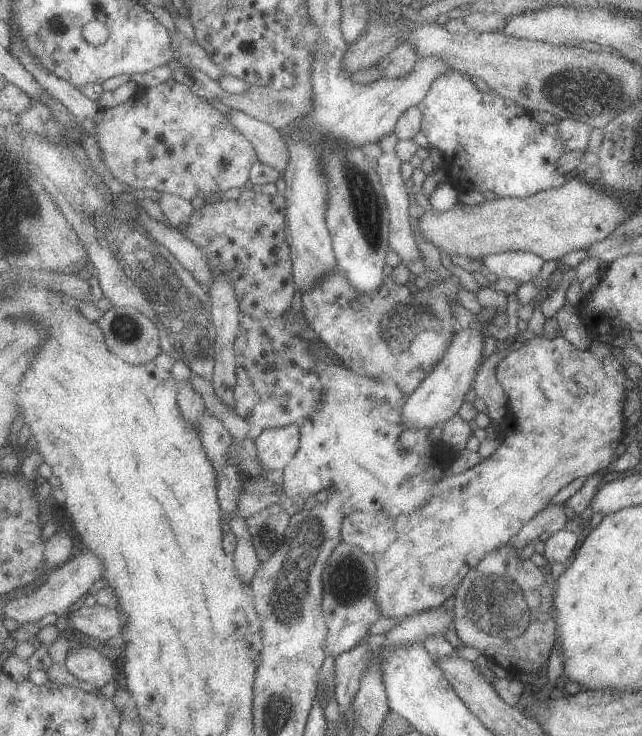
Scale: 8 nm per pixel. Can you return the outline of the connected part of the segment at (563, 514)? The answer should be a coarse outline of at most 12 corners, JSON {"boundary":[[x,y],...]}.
{"boundary":[[565,503],[551,504],[526,522],[509,545],[525,548],[573,519]]}

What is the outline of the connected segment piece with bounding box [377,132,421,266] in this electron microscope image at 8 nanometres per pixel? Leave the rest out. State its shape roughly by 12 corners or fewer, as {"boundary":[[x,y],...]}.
{"boundary":[[381,138],[379,176],[390,211],[390,245],[403,264],[421,259],[410,189],[395,144]]}

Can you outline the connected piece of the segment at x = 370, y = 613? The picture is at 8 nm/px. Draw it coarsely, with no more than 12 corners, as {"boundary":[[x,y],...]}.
{"boundary":[[339,544],[323,572],[327,656],[384,618],[377,563]]}

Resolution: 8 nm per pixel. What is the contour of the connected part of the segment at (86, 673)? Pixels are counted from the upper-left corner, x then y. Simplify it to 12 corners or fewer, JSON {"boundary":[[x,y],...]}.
{"boundary":[[97,648],[71,649],[67,668],[96,690],[114,682],[117,667]]}

